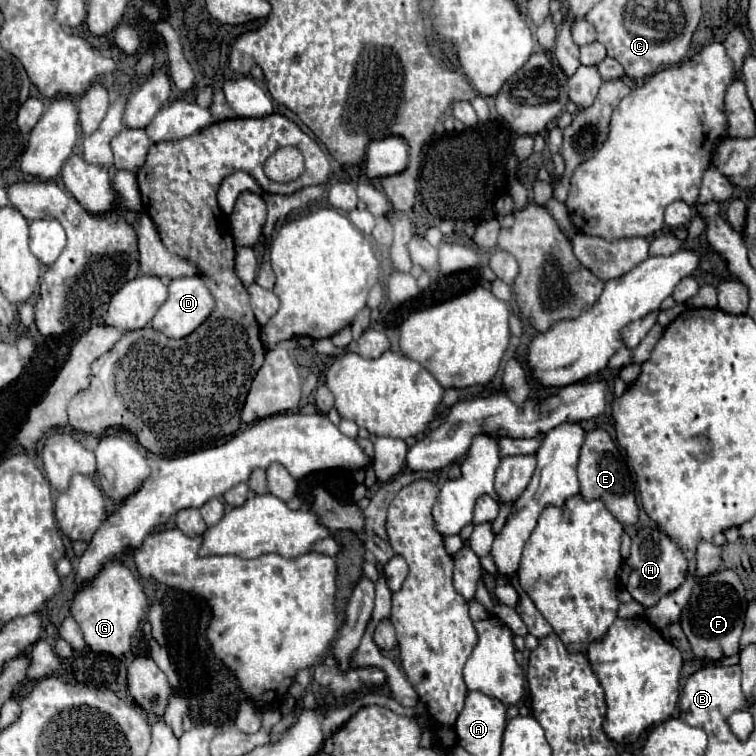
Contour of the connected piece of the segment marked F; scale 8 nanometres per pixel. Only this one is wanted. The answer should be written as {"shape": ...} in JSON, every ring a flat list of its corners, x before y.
{"shape":[[720,570,706,578,700,578,692,590,692,596,682,610,680,624,690,642,690,650,698,658,724,658,738,654,738,640,744,628,744,612,746,612,746,594,744,584,740,582,734,570]]}

